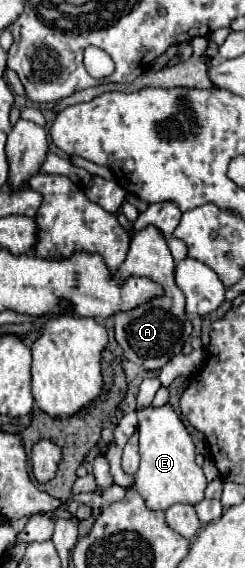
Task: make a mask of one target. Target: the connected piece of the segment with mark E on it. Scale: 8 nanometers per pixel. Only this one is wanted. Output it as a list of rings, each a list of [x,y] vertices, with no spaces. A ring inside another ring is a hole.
[[[170,403],[162,407],[142,407],[138,409],[138,433],[140,433],[140,469],[134,475],[138,493],[146,499],[150,509],[168,509],[174,503],[196,505],[204,499],[206,477],[196,465],[196,447],[188,435],[184,423],[176,415]]]

